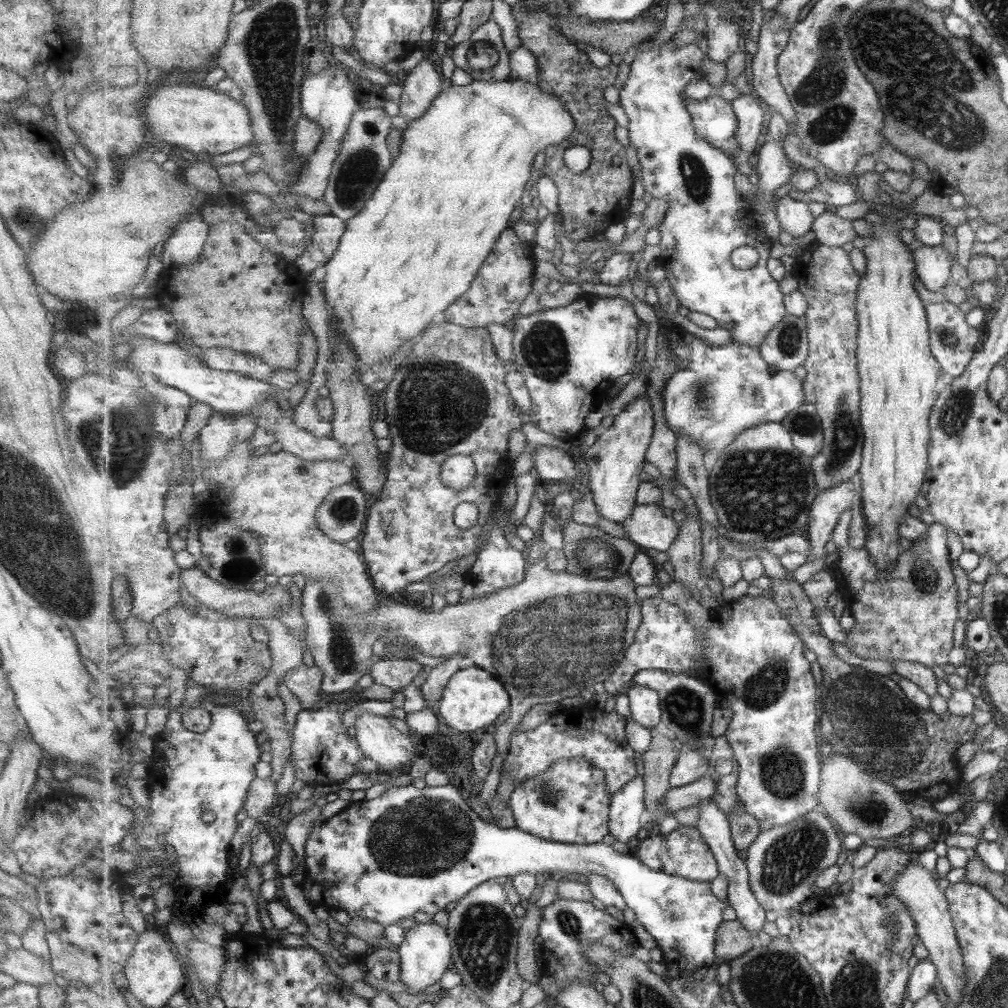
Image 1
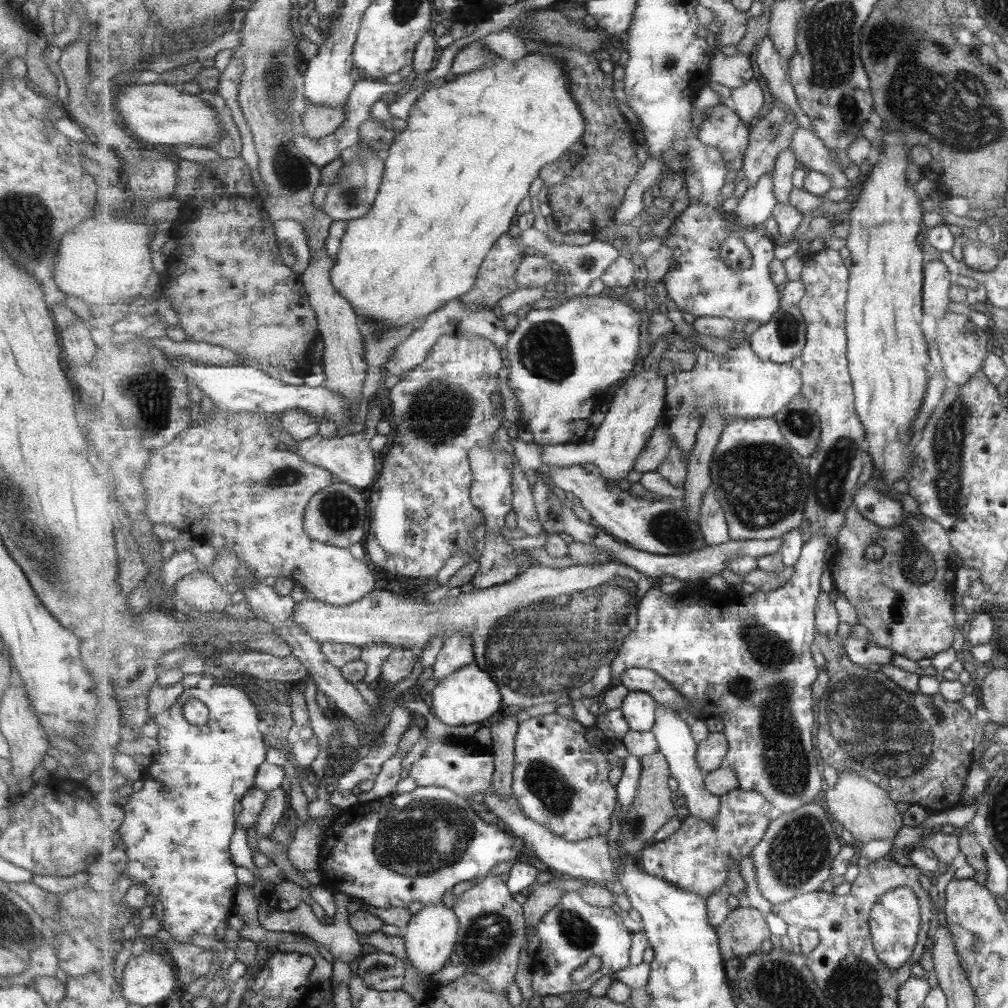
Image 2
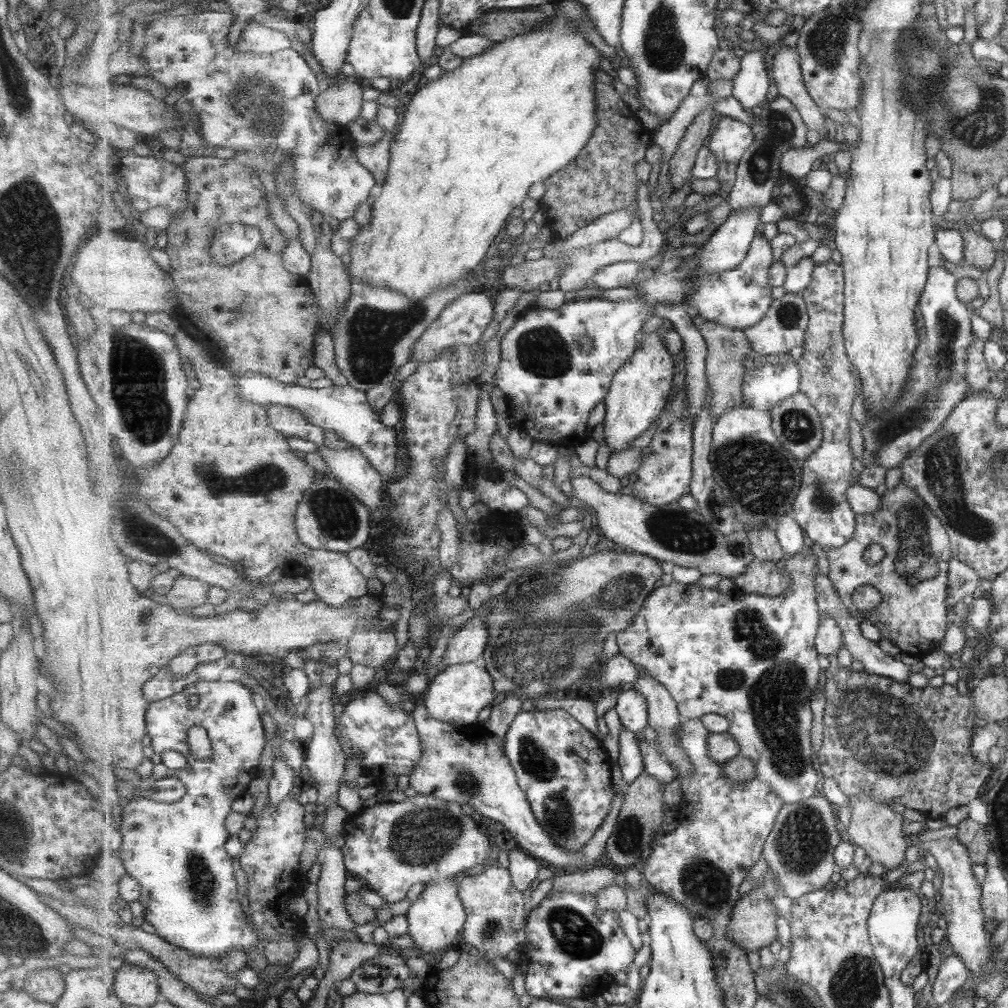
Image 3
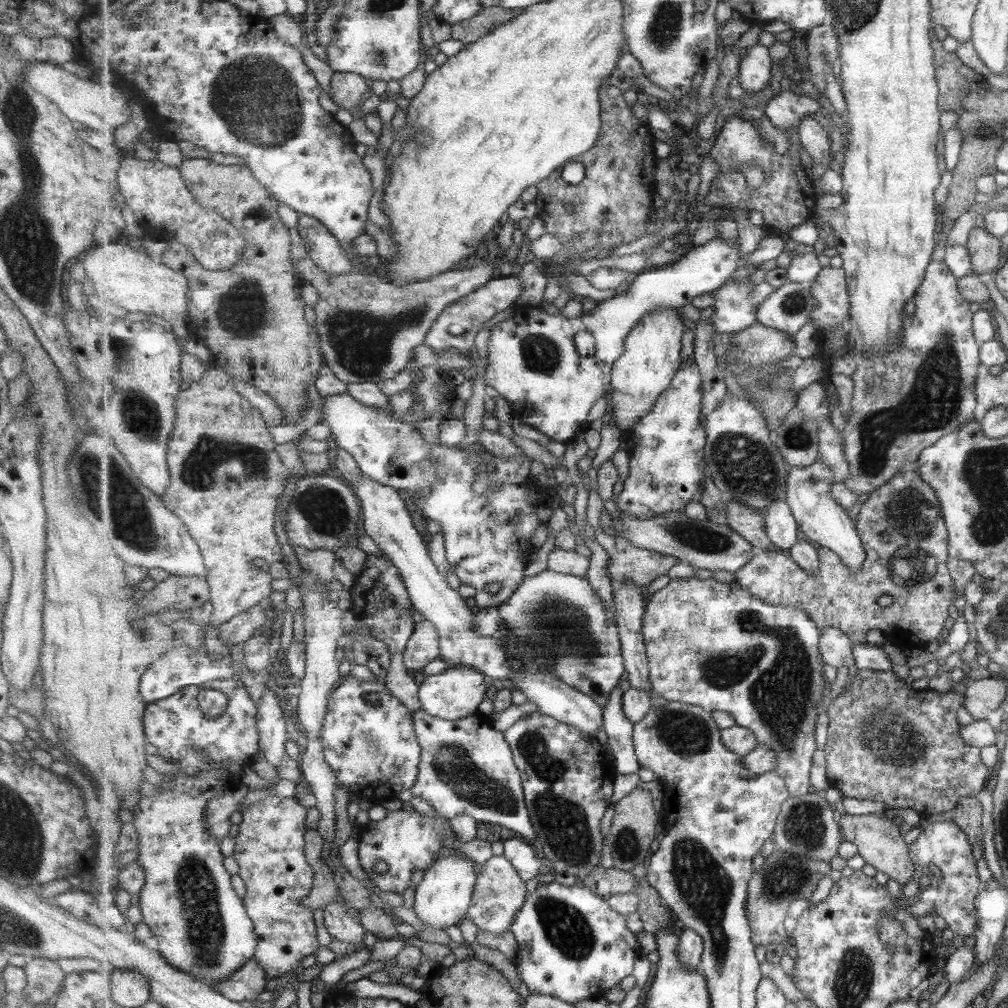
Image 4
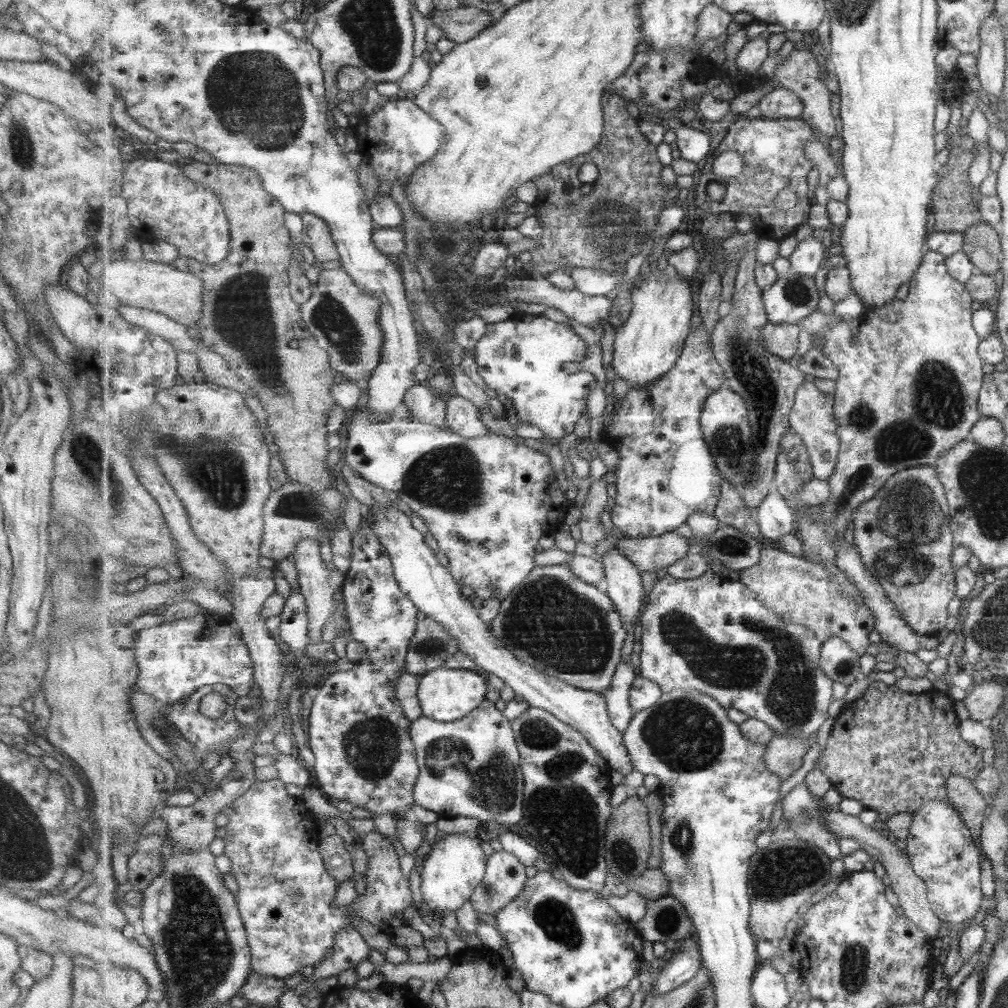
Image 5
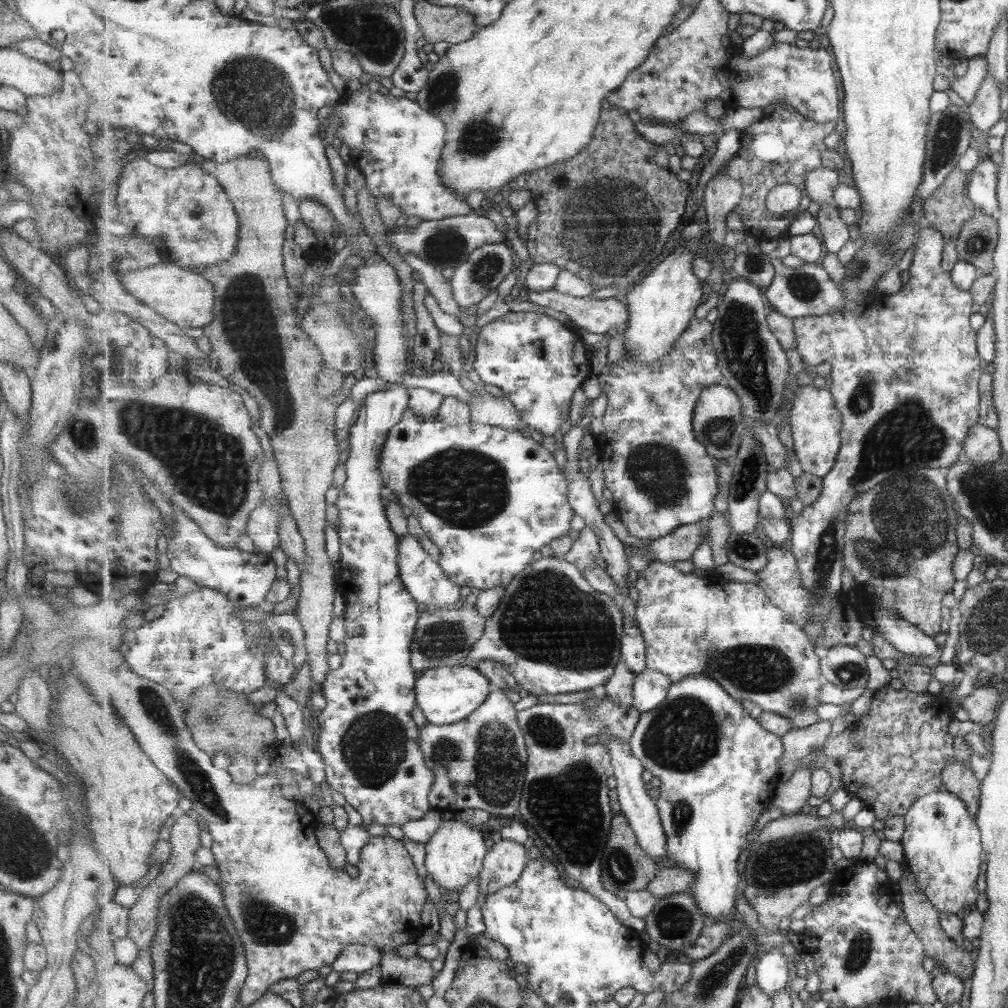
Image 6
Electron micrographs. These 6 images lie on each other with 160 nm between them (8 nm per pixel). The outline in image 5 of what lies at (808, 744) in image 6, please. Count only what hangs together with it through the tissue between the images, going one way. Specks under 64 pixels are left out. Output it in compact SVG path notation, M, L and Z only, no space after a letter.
M815 734L810 738L775 735L766 745L765 764L771 772L777 773L782 781L787 780L793 772L803 766L803 756L813 742L816 742Z

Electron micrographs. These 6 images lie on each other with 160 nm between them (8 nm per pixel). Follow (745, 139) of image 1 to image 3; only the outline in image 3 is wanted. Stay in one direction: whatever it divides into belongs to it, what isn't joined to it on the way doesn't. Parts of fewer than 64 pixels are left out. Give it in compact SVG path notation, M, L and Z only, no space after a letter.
M765 50L749 51L742 57L742 71L734 79L734 94L747 110L759 107L767 100L769 72L765 66Z

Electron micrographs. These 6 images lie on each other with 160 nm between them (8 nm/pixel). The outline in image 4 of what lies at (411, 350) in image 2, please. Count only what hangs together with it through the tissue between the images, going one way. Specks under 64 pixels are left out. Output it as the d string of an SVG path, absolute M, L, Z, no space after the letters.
M513 275L493 278L488 283L479 287L476 291L460 298L456 303L450 304L436 320L432 330L426 336L426 344L438 355L448 348L455 349L458 353L469 353L475 346L477 332L493 319L495 314L514 306L515 300L523 292L521 280Z

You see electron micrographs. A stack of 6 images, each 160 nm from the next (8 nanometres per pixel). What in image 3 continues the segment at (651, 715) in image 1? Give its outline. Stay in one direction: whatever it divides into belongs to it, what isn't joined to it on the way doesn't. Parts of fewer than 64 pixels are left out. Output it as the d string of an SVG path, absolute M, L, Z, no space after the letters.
M621 689L615 708L624 727L631 732L639 734L650 726L648 701L637 689Z

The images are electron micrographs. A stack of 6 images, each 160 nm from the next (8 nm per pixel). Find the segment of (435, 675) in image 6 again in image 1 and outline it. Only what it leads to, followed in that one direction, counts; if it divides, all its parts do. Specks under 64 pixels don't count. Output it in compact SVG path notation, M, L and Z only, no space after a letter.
M477 666L459 669L447 685L443 699L438 706L440 718L459 732L475 732L475 730L491 730L494 722L504 713L508 713L512 697L500 680L485 669Z

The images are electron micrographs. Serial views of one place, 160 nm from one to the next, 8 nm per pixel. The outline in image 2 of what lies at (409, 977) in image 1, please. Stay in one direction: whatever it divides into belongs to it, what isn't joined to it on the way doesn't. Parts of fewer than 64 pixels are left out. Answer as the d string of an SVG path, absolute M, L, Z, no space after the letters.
M442 902L428 904L412 916L402 935L406 942L407 956L410 963L418 970L420 976L443 970L454 960L457 939L460 931L460 917L453 907L447 908Z

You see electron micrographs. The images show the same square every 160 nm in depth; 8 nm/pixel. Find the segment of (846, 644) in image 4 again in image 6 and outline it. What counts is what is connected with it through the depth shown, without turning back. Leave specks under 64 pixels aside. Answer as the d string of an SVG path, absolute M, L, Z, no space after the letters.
M841 644L822 653L820 665L825 681L839 688L867 686L870 679L868 657L857 648Z

